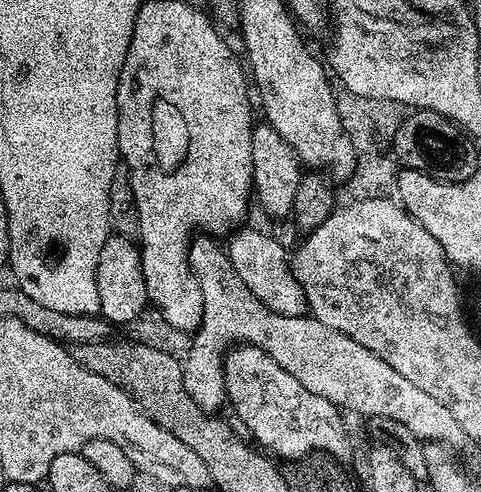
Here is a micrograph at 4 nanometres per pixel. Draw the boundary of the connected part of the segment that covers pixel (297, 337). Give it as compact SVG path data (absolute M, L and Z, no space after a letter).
M199 235L192 240L187 247L189 263L192 271L195 272L195 278L201 283L201 299L203 300L203 318L198 329L195 330L190 338L191 346L187 349L187 357L183 361L183 378L185 379L185 391L201 408L208 411L219 411L222 405L227 401L227 388L223 378L223 359L227 355L228 349L236 345L260 345L271 358L301 387L308 391L313 391L313 395L321 395L321 399L329 399L329 403L342 407L346 412L356 409L360 417L365 413L381 413L399 419L399 423L405 423L409 431L419 438L423 443L451 443L456 436L460 436L461 430L457 419L449 411L449 407L441 407L433 395L421 391L421 387L416 387L414 383L409 383L401 371L393 371L385 359L373 355L369 347L361 347L349 335L341 331L333 331L333 327L325 327L316 317L304 315L302 317L290 317L289 315L279 315L261 303L245 283L241 283L241 275L233 271L233 263L227 257L227 250L222 244L218 245L216 238L211 235Z

